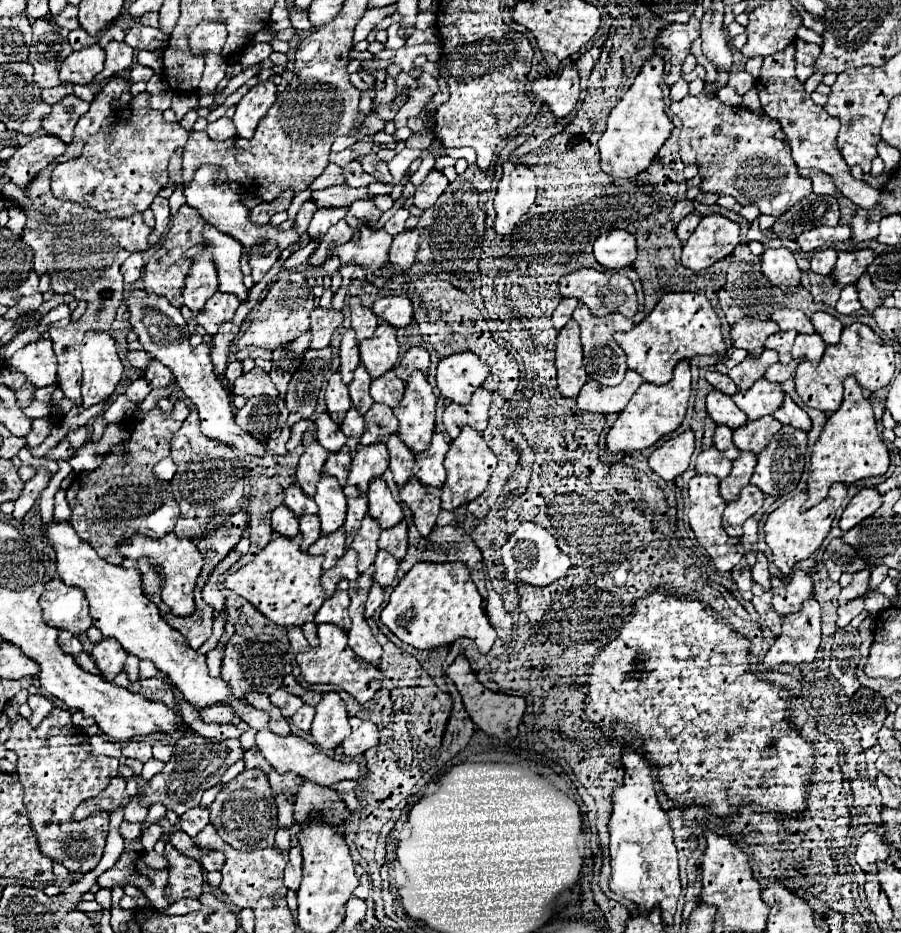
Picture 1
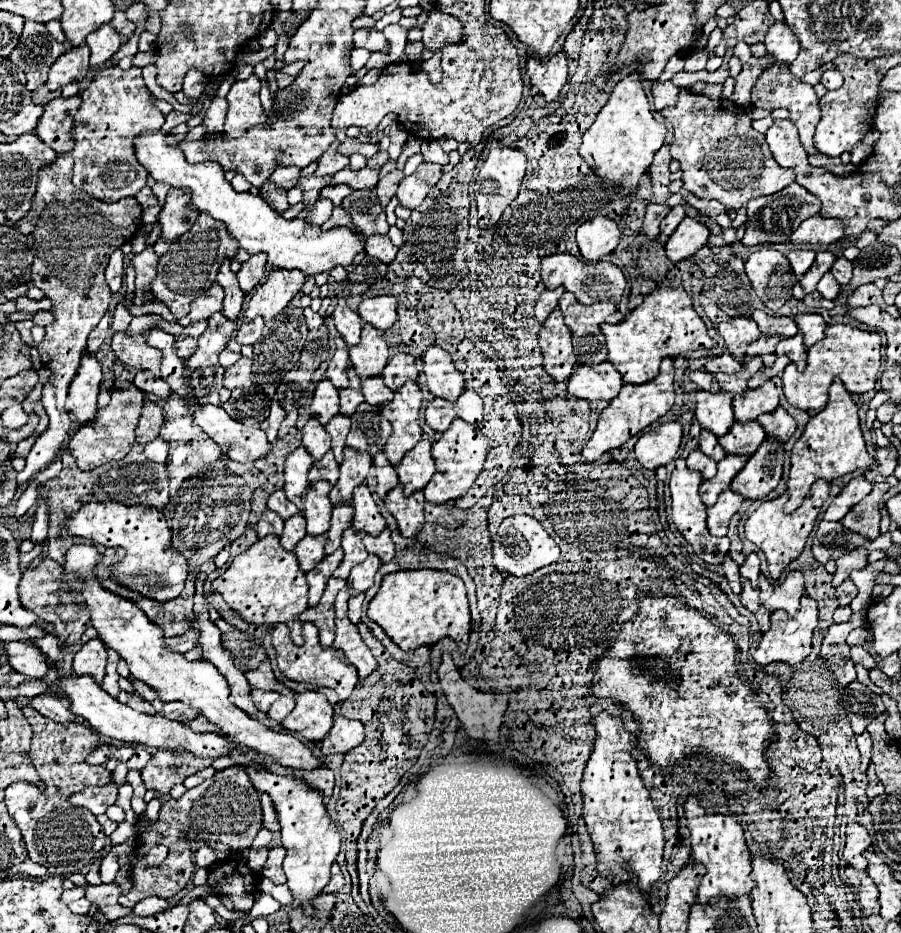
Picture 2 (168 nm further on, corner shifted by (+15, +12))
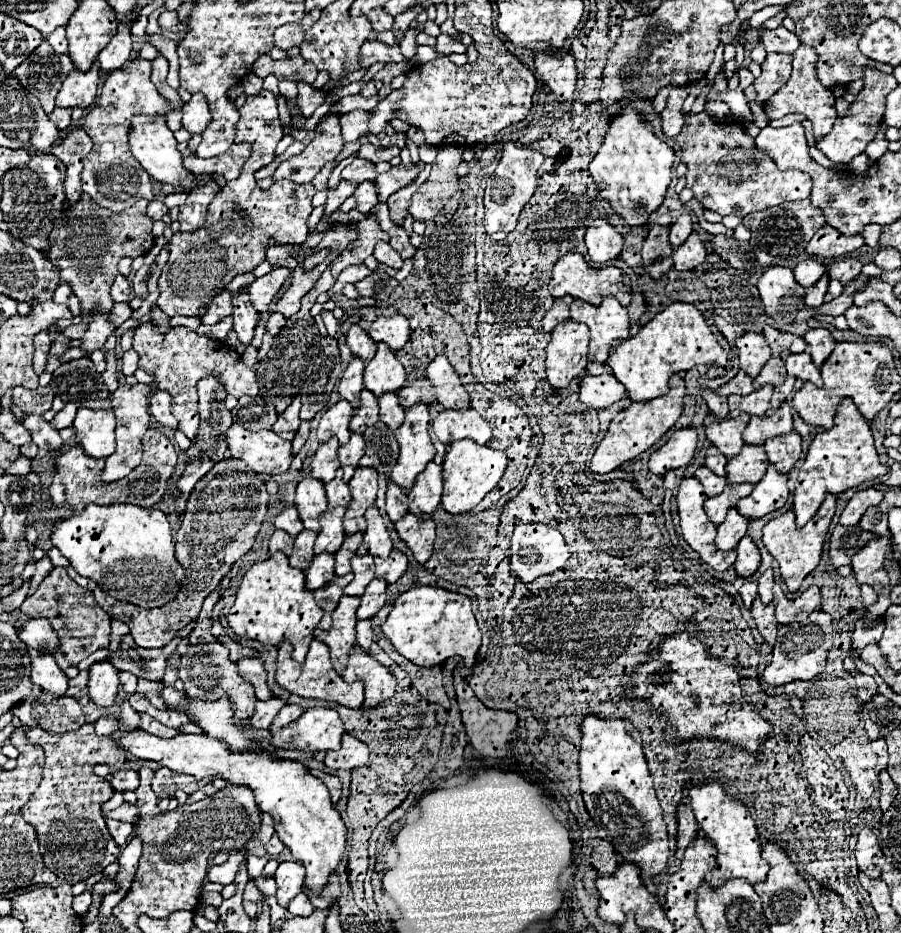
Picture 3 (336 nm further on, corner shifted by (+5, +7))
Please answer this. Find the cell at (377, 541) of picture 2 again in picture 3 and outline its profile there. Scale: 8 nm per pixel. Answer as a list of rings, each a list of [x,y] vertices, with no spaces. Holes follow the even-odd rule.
[[[391,551],[391,555],[387,559],[375,557],[375,577],[387,581],[387,583],[395,583],[407,569],[407,557],[401,551]]]

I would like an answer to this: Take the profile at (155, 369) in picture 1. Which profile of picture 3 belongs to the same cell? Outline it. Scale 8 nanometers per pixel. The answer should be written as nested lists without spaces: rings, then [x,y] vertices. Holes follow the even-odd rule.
[[[157,391],[157,393],[151,395],[149,413],[155,417],[157,423],[161,423],[163,427],[171,429],[171,433],[177,431],[177,419],[171,415],[171,399],[167,397],[167,393]]]

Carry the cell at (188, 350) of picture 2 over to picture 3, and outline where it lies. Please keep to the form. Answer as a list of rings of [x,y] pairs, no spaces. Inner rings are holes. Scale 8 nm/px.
[[[151,323],[137,327],[133,337],[133,349],[139,353],[139,367],[143,371],[155,377],[159,390],[164,390],[171,395],[171,413],[179,421],[179,429],[193,439],[200,424],[200,417],[197,412],[197,375],[215,375],[221,381],[228,394],[234,397],[251,395],[255,397],[259,393],[255,371],[245,367],[241,361],[241,355],[233,349],[227,348],[222,341],[213,340],[205,335],[197,335],[195,331],[187,327],[171,327],[167,335],[161,335],[155,331]],[[155,371],[155,373],[153,373]]]

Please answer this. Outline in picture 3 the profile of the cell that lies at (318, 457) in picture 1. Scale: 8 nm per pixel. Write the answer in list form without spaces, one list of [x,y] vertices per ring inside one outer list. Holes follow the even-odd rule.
[[[313,477],[303,479],[297,485],[295,493],[295,507],[299,511],[299,517],[305,525],[305,529],[319,533],[319,517],[327,511],[327,497],[321,481],[315,481]]]

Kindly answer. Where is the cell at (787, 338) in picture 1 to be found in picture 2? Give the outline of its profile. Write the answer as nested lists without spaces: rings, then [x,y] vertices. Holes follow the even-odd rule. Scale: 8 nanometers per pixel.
[[[759,336],[757,340],[753,340],[749,346],[747,346],[747,356],[763,356],[763,354],[769,354],[769,352],[775,352],[775,346],[777,346],[777,340],[781,340],[779,336]]]

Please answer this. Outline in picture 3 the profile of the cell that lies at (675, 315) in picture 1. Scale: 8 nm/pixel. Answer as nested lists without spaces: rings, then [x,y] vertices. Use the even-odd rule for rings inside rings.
[[[671,303],[665,311],[657,313],[653,321],[641,327],[635,337],[615,345],[607,365],[619,383],[625,385],[631,401],[643,403],[661,397],[669,391],[669,377],[679,371],[689,371],[695,365],[727,365],[727,353],[717,343],[701,311],[691,303]]]

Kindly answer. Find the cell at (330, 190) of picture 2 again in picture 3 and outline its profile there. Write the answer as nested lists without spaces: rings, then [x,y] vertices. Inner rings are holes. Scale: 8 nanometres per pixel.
[[[373,181],[361,183],[357,187],[357,191],[355,191],[355,199],[357,199],[357,211],[369,213],[379,203],[379,197],[377,197],[377,191],[375,191],[375,183]]]

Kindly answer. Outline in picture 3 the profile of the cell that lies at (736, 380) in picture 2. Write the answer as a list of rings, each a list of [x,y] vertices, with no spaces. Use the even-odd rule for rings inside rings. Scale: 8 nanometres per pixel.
[[[759,389],[759,391],[753,391],[751,395],[747,397],[739,397],[739,395],[731,395],[727,399],[729,403],[729,415],[731,417],[739,417],[741,413],[747,413],[747,415],[765,415],[765,411],[769,409],[769,399],[771,399],[771,393],[773,389]]]

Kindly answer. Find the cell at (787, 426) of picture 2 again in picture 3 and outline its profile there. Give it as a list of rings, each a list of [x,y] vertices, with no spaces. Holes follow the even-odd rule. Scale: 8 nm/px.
[[[793,431],[785,437],[775,437],[775,441],[767,441],[765,445],[767,461],[775,465],[775,469],[787,475],[801,457],[801,437]]]

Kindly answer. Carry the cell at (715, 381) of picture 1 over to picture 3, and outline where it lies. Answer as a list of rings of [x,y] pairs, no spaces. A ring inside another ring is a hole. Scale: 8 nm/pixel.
[[[705,389],[705,391],[703,391],[703,399],[705,399],[707,407],[709,407],[709,413],[713,413],[715,417],[721,417],[721,419],[725,419],[725,417],[729,415],[727,397],[717,397],[717,393],[715,393],[715,391],[709,391],[709,389]]]

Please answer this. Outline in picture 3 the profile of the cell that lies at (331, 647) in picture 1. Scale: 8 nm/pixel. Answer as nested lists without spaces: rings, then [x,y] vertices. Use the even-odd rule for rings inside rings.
[[[313,639],[311,647],[309,647],[309,655],[305,659],[305,663],[297,663],[291,659],[291,643],[283,641],[283,645],[279,645],[279,655],[277,655],[277,671],[275,671],[275,681],[289,693],[299,695],[299,697],[307,697],[307,699],[321,699],[321,701],[331,701],[331,703],[339,703],[343,707],[349,709],[359,709],[363,705],[363,683],[355,681],[355,683],[345,683],[341,675],[335,673],[331,659],[329,659],[329,649],[327,645],[323,645],[321,641]]]

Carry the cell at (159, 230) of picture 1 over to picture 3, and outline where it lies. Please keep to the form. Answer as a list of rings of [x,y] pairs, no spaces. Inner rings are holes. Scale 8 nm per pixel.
[[[151,201],[151,203],[147,205],[147,215],[149,215],[153,221],[161,219],[165,213],[167,213],[167,207],[165,207],[163,201]]]

